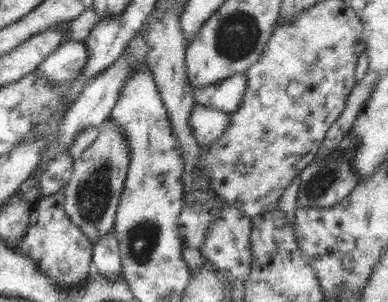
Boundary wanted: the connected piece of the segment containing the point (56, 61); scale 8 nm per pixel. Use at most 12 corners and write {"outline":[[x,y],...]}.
{"outline":[[84,41],[63,42],[36,70],[53,86],[84,71]]}

